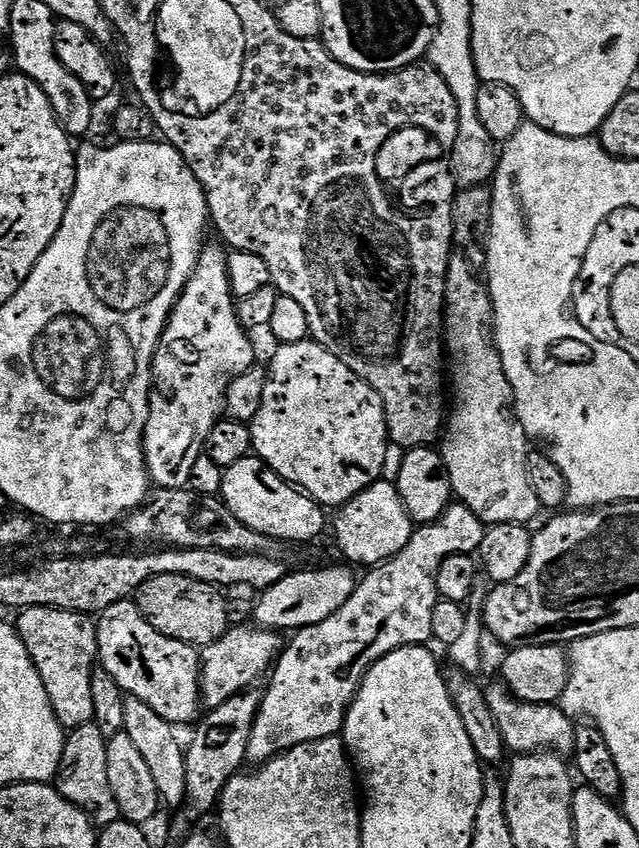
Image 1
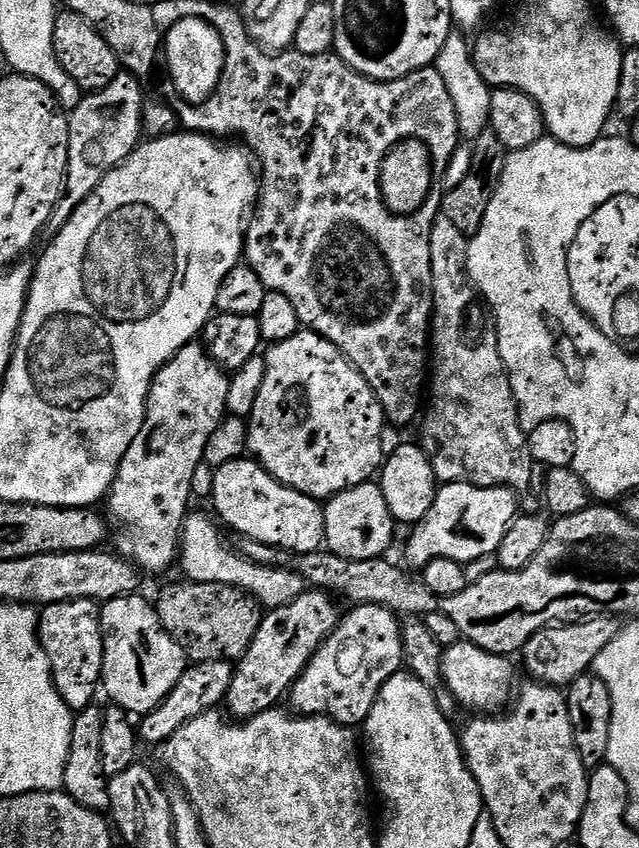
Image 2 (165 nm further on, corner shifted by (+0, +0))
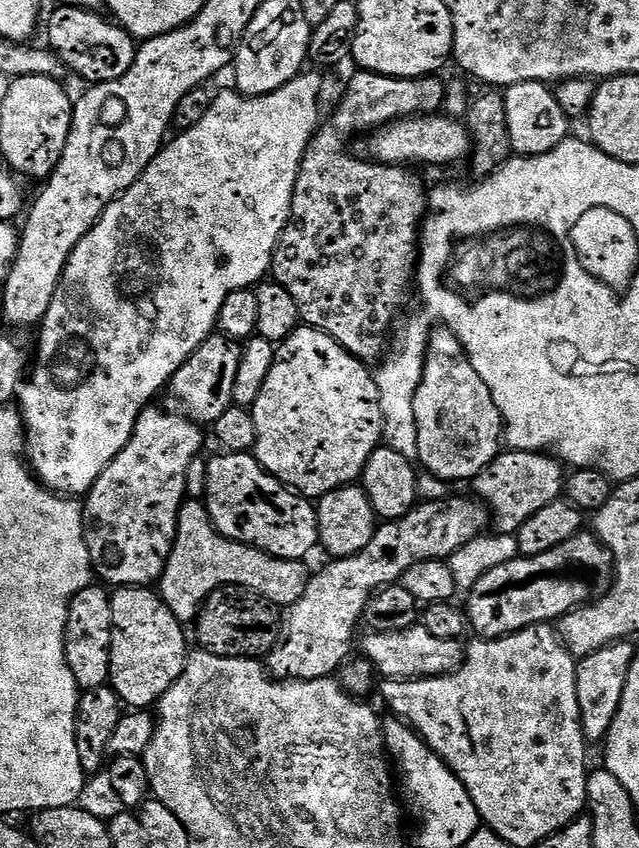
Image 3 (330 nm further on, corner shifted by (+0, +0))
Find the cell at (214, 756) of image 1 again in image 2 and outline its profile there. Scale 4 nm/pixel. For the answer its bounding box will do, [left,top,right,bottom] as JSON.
[226,590,342,722]

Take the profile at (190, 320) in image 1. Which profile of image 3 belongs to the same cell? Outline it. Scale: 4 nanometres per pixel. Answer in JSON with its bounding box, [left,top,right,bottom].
[84,406,204,586]

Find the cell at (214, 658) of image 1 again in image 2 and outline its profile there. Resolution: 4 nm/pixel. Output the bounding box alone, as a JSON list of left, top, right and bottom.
[138,660,233,746]

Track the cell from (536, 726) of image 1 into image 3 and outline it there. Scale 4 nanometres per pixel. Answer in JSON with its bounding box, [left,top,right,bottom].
[359,626,465,680]

